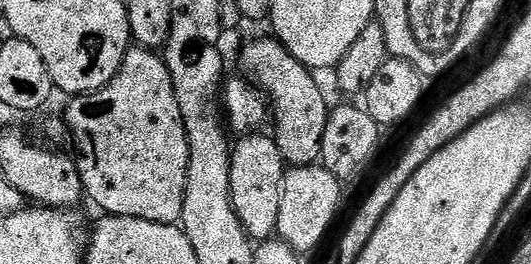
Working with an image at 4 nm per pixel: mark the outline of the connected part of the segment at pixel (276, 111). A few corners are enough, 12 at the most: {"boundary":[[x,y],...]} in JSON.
{"boundary":[[268,37],[240,53],[292,167],[320,161],[330,104]]}

